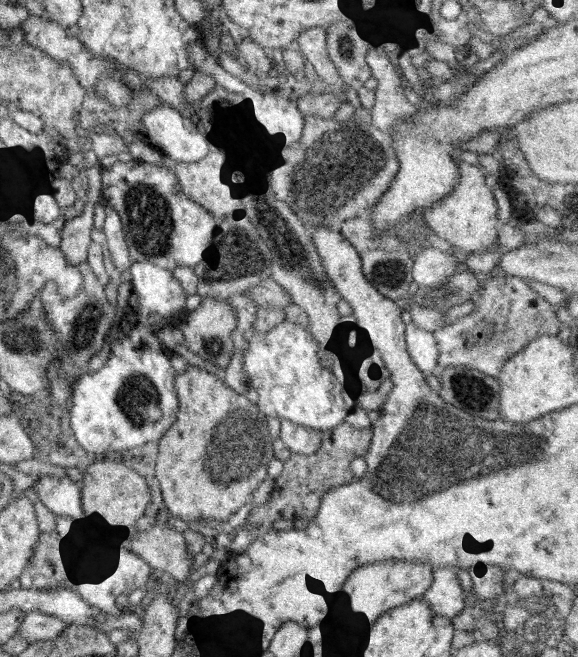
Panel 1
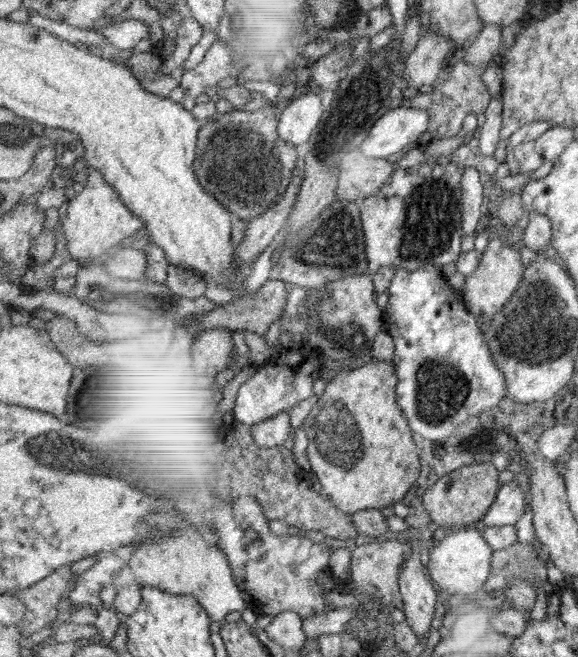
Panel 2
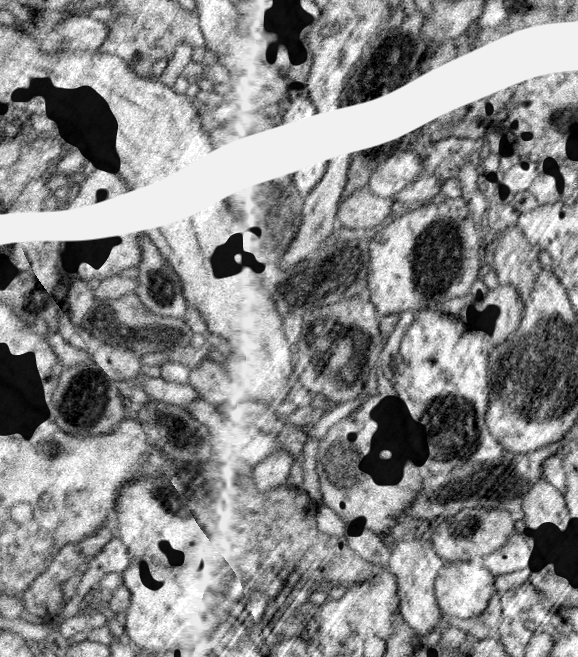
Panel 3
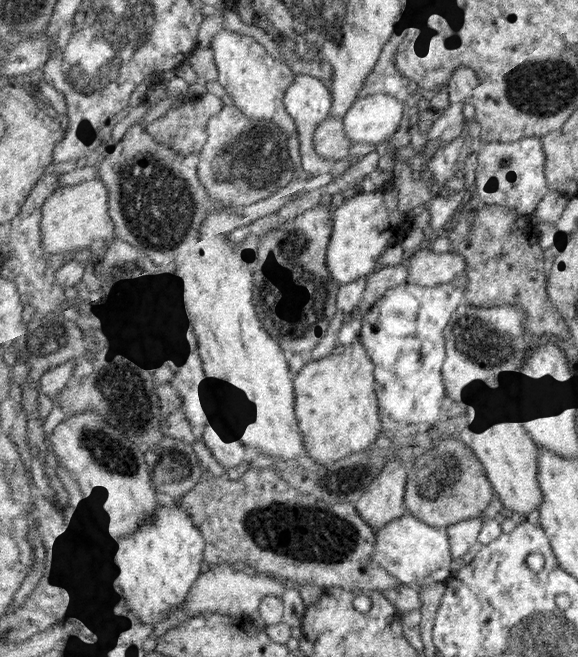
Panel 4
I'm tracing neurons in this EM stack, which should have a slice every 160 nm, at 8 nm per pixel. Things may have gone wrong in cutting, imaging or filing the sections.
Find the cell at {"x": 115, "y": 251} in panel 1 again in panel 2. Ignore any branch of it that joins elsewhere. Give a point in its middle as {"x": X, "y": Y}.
{"x": 471, "y": 184}

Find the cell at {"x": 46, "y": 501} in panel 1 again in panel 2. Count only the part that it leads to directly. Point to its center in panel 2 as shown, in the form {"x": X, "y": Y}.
{"x": 509, "y": 505}

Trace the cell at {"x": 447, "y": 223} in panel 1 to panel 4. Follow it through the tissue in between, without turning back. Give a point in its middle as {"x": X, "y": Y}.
{"x": 72, "y": 217}

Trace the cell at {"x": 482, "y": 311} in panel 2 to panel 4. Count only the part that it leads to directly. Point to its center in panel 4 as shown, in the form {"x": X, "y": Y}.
{"x": 425, "y": 268}

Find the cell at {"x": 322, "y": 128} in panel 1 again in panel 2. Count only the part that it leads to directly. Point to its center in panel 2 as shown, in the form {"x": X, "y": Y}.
{"x": 241, "y": 161}

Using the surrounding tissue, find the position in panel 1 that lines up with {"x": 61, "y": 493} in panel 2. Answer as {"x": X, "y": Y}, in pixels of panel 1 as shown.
{"x": 516, "y": 493}

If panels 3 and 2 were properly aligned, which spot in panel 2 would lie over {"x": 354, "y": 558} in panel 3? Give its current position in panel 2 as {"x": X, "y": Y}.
{"x": 344, "y": 522}

